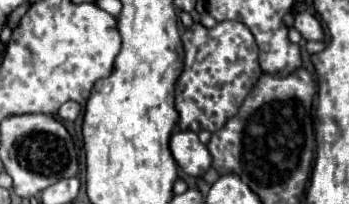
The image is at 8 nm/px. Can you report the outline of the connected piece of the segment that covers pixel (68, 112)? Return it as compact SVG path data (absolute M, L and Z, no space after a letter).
M67 101L67 103L61 105L61 109L59 109L59 117L67 119L67 121L75 121L75 119L79 117L79 113L81 113L81 105L75 103L75 101Z

